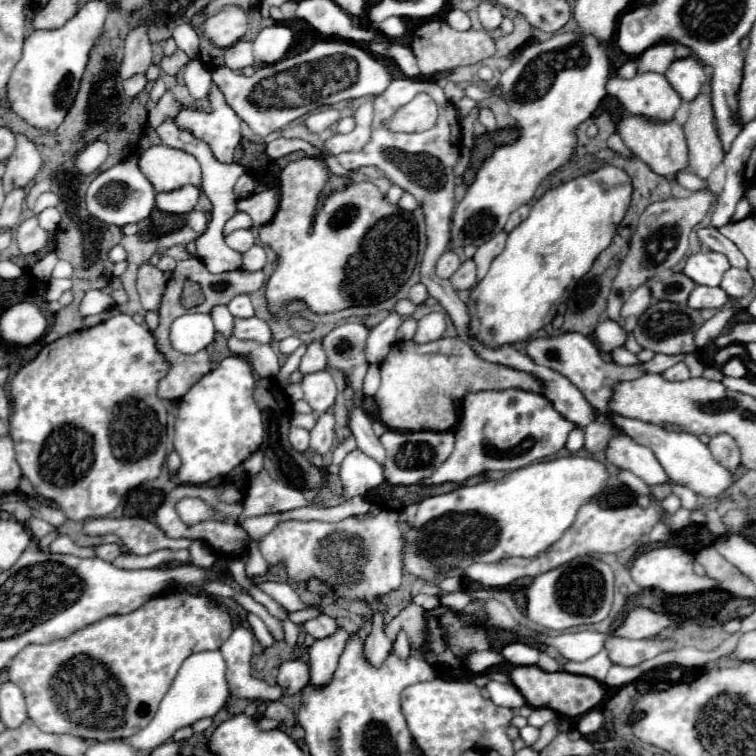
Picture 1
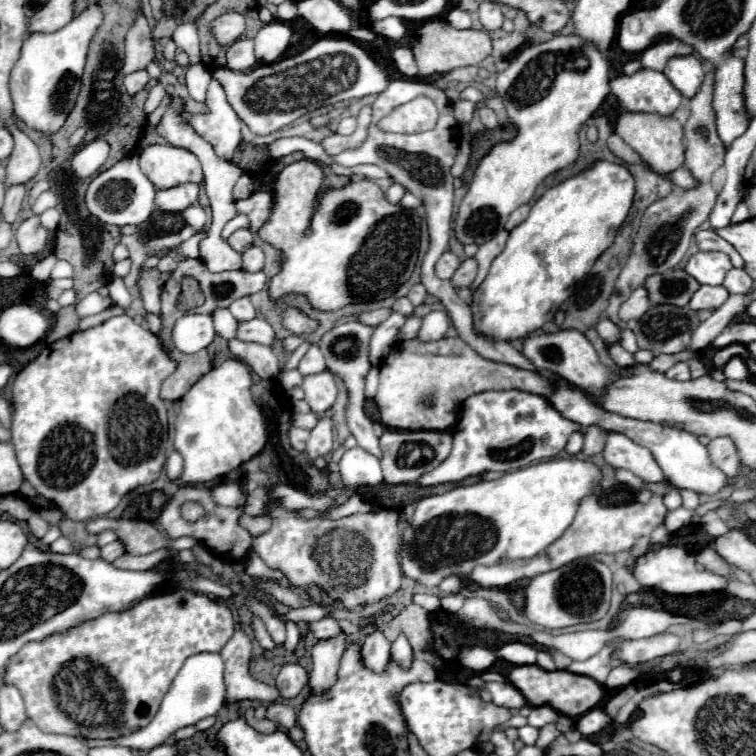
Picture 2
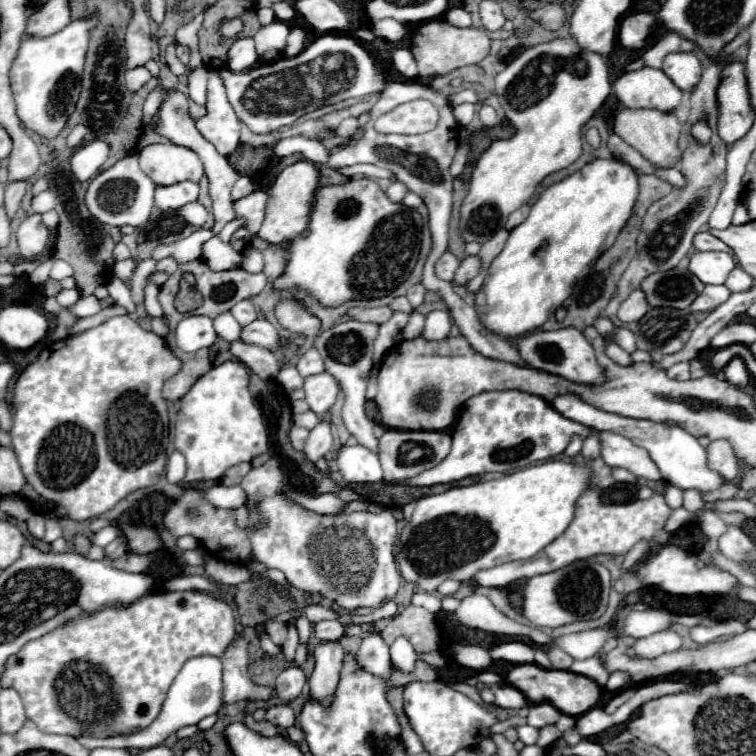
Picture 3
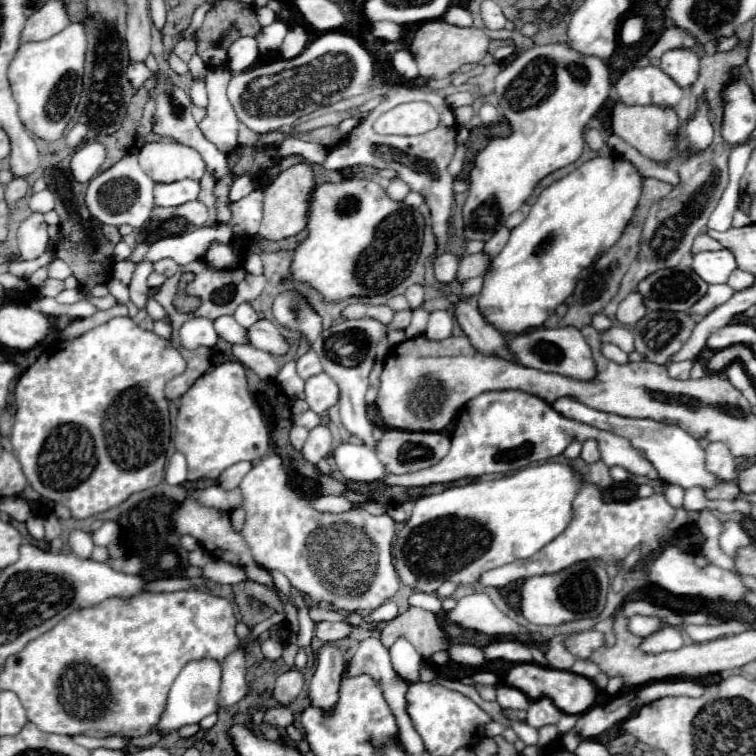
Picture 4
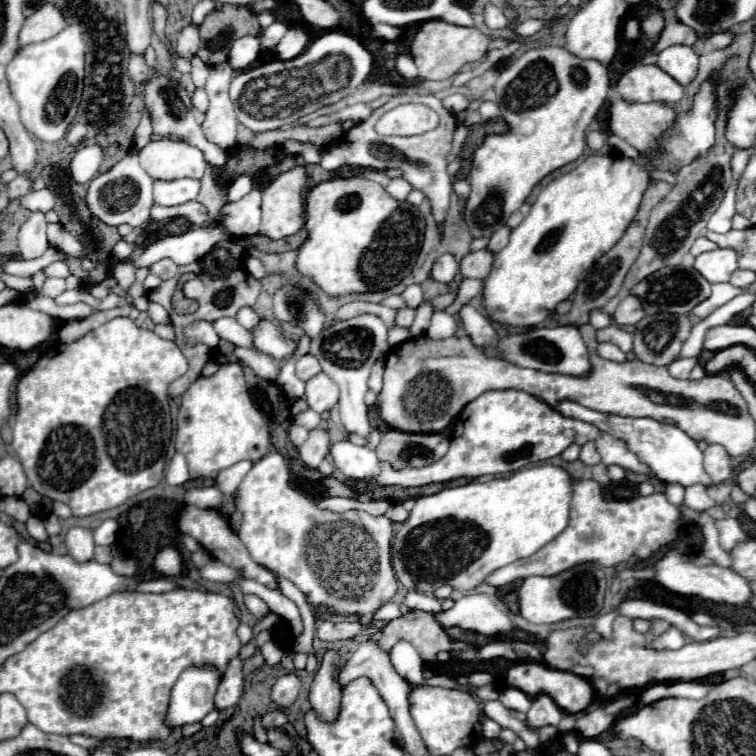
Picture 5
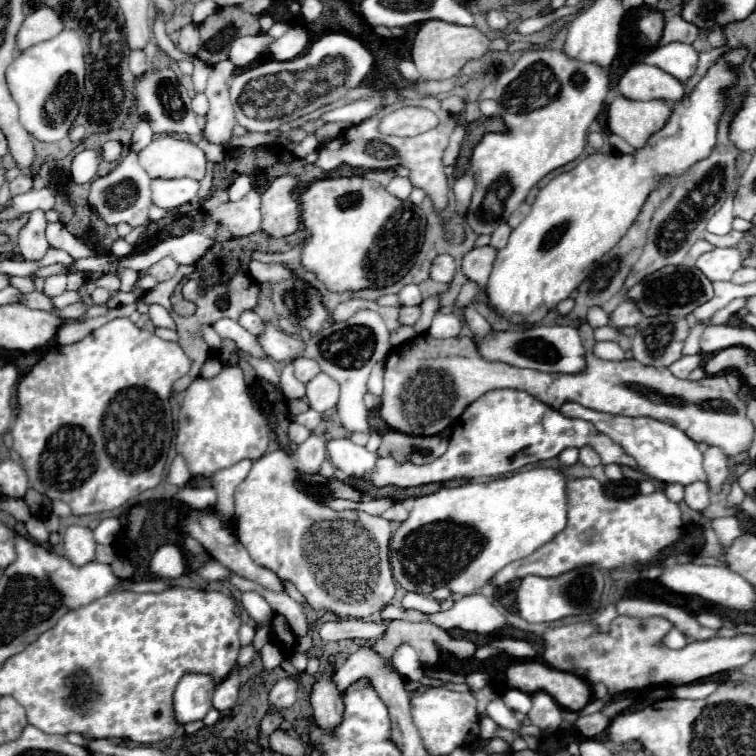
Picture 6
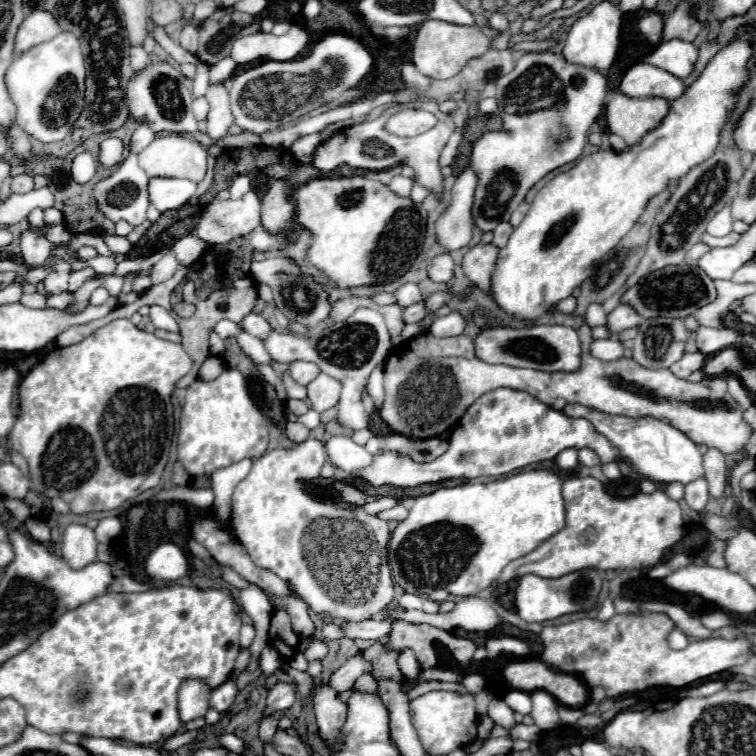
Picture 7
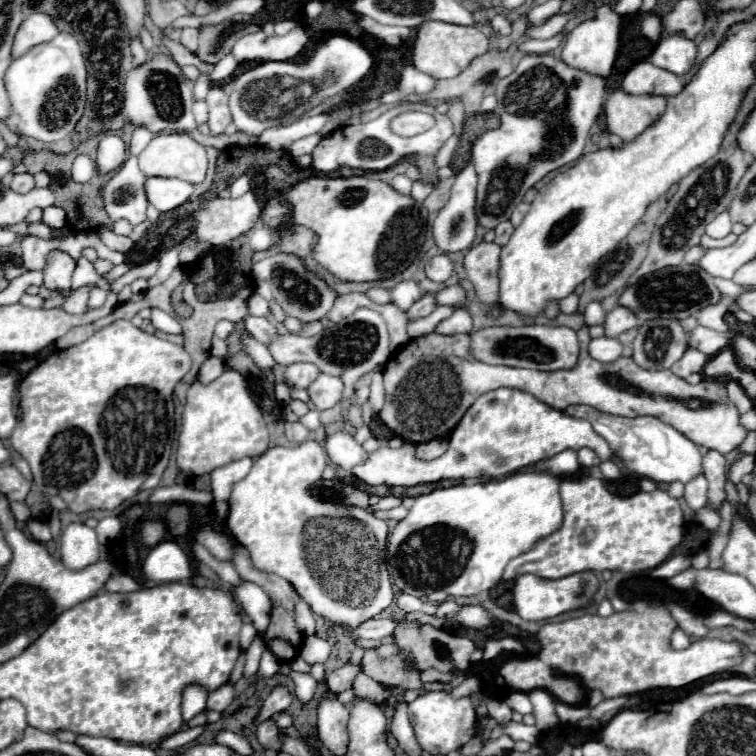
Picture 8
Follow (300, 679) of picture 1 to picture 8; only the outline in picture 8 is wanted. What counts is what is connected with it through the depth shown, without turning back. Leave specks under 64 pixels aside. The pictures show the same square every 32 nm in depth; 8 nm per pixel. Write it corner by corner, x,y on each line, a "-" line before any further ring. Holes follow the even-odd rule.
276,686
270,694
268,694
268,698
264,700
264,706
262,706
262,710
260,710
260,716
258,716
258,724
262,722
262,720
268,720
268,718
272,718
274,714
278,714
278,712
284,712
290,704
292,704
292,700
294,700
294,694
292,694
292,690
288,688
288,686

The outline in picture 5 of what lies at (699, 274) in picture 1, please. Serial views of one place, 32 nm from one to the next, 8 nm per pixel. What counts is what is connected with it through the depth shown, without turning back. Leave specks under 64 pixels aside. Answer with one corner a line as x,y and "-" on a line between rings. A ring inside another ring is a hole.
718,248
718,250
712,250
712,252
702,252
694,260
694,268
710,284
728,282
730,276
732,276
732,272
738,268
736,252
732,252
730,248

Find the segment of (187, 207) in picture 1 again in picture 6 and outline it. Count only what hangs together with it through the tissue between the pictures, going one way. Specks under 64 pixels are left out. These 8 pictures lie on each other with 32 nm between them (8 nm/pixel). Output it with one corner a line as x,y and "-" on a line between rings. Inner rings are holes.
190,178
178,180
154,180
152,182
152,200
160,208
176,208
186,202
192,202
198,194
200,184

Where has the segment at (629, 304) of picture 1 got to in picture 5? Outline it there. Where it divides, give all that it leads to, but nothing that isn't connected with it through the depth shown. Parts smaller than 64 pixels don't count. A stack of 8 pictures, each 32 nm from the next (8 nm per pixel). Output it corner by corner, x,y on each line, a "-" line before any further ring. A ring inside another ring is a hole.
630,294
620,302
620,306
618,306
616,314
614,314
614,324
618,324
618,326
634,326
644,318
644,314
646,312
642,308
640,298

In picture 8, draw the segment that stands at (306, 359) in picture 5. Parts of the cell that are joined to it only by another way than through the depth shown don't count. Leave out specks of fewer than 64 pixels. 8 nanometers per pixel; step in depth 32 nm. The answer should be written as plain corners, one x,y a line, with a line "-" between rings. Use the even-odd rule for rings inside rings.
296,362
296,364
290,364
286,368
286,380
290,380
290,384
298,386
298,388
308,388
308,384
312,380
316,380
318,376
318,368
314,364
308,364
308,362

